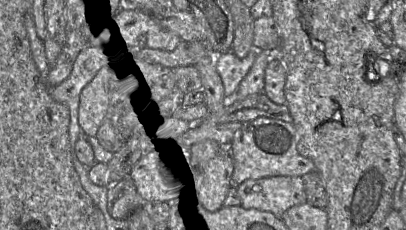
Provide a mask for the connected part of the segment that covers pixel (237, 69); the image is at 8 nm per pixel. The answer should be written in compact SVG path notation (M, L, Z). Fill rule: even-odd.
M253 47L244 58L238 58L232 51L216 53L216 70L224 86L225 98L235 94L261 51Z

